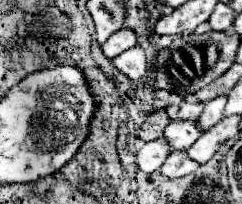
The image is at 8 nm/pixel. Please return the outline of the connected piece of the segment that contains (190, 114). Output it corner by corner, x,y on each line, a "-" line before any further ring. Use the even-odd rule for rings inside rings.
185,99
179,105
167,105
165,111
167,111
169,119
173,119
173,121
193,121
201,113
201,107
203,107
203,103
197,103
197,101
191,103

